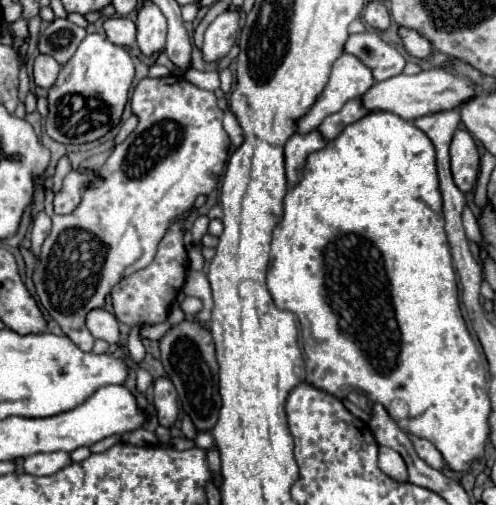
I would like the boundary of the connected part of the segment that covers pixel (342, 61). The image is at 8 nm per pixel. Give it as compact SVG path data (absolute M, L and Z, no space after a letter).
M349 54L339 56L333 62L333 70L327 86L317 96L311 110L299 120L295 120L297 132L307 134L315 130L325 116L341 110L345 102L363 96L373 84L375 84L373 74L355 56L349 56Z

